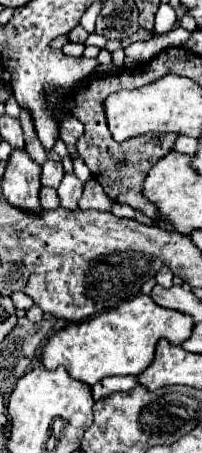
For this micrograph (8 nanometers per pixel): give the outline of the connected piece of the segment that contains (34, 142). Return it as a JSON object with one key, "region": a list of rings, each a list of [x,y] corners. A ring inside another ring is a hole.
{"region":[[[22,109],[22,113],[20,113],[20,123],[22,123],[22,129],[24,129],[24,139],[26,139],[26,153],[34,159],[34,161],[38,161],[38,165],[42,165],[48,157],[46,157],[46,151],[44,151],[44,147],[42,147],[42,143],[38,141],[38,137],[36,137],[36,133],[34,133],[34,123],[32,123],[32,119],[30,119],[30,115]]]}

